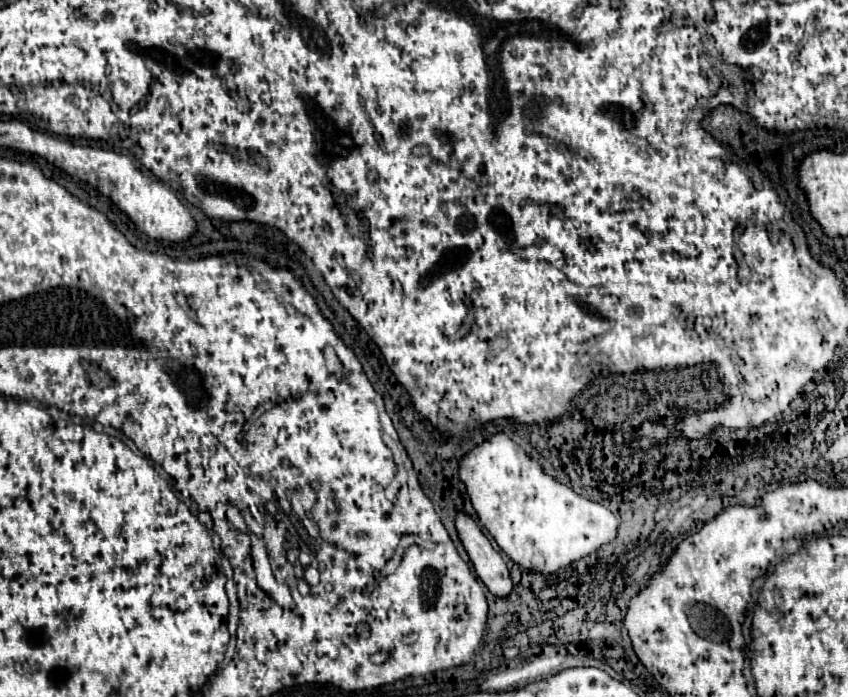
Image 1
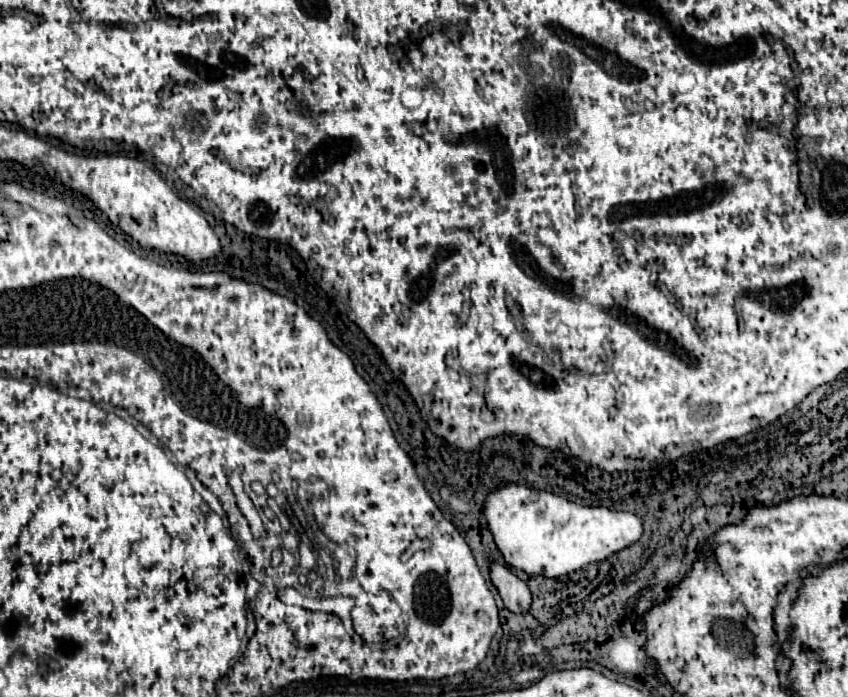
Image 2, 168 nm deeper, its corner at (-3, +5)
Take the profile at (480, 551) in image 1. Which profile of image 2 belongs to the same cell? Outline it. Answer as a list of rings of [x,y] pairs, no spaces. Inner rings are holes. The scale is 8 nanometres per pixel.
[[[493,564],[491,566],[491,580],[499,590],[503,604],[507,610],[515,614],[527,614],[531,608],[531,592],[523,580],[519,580],[507,566]]]

